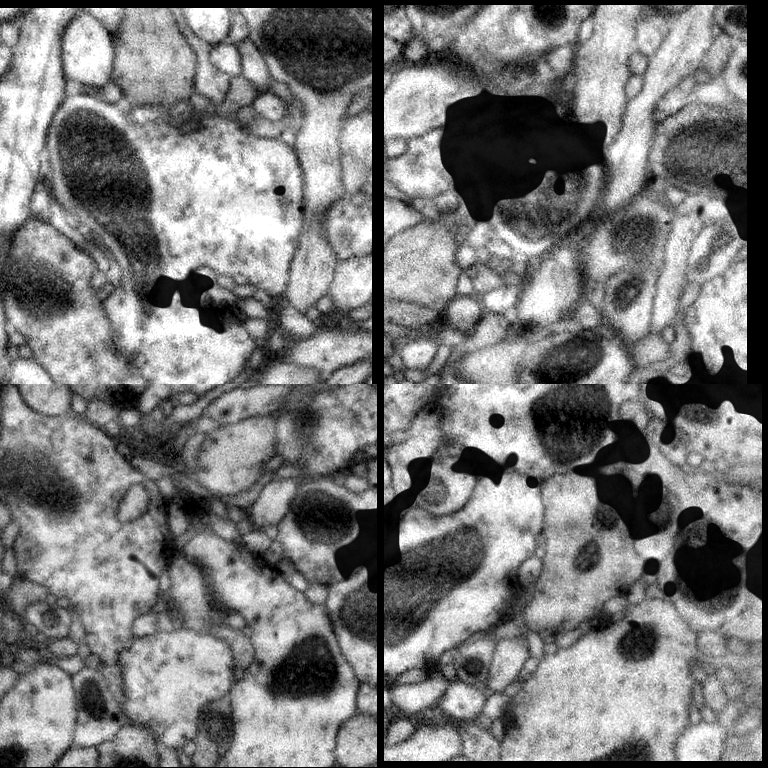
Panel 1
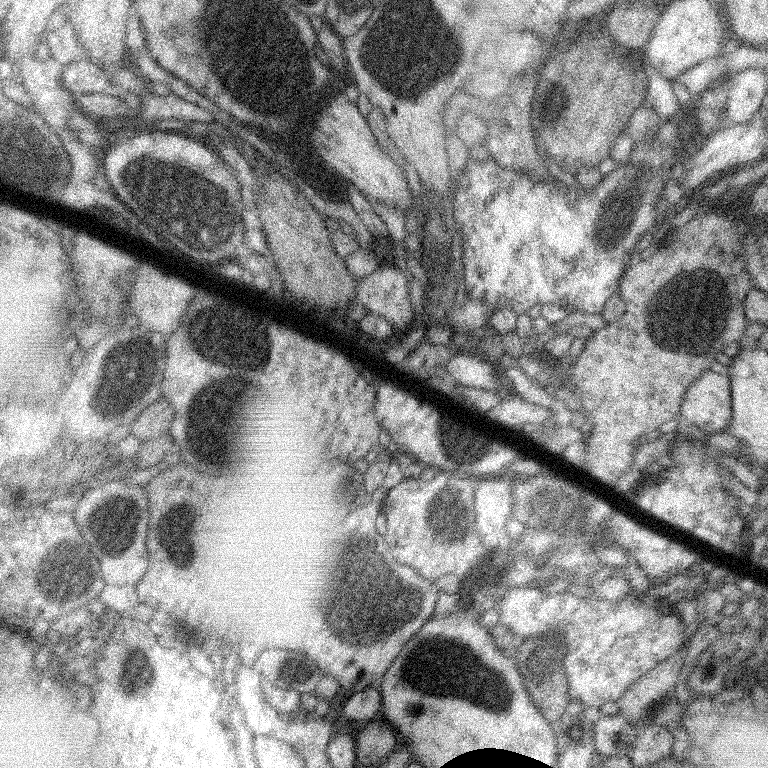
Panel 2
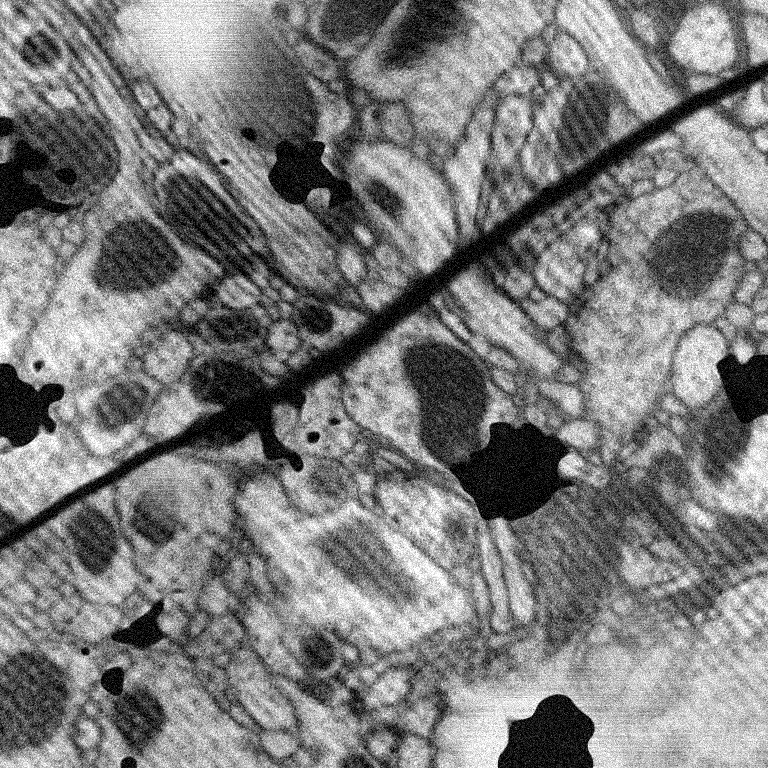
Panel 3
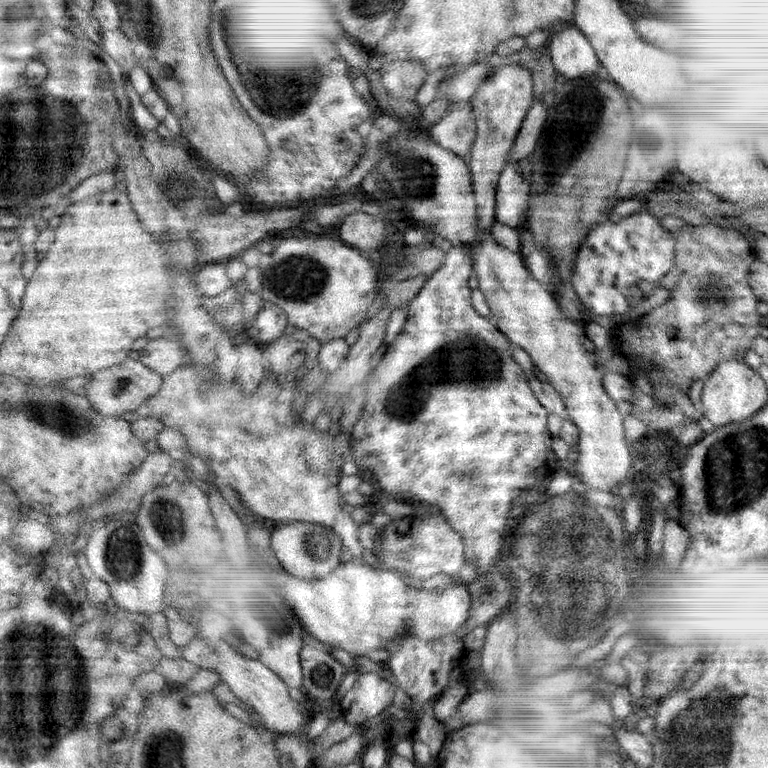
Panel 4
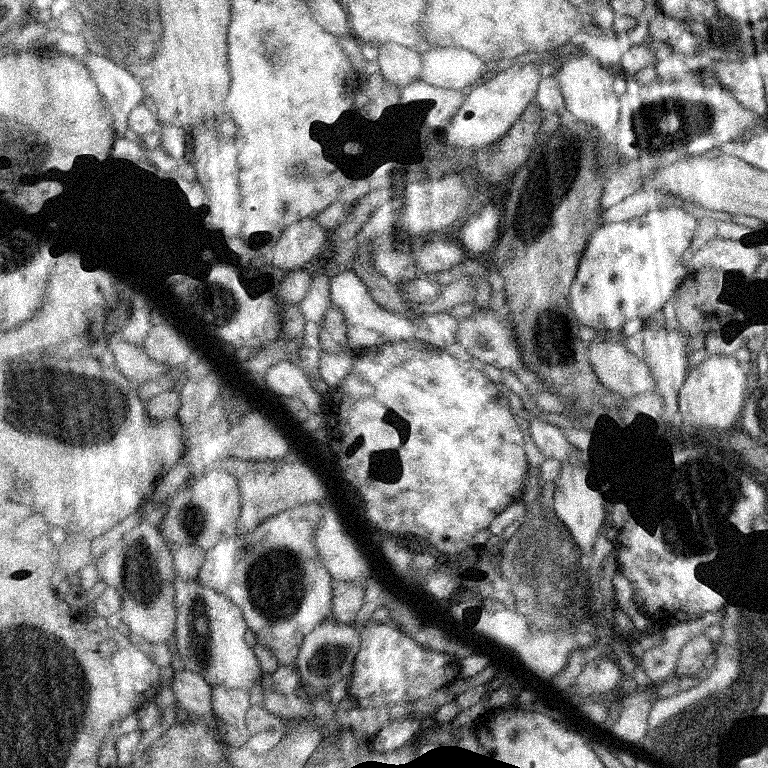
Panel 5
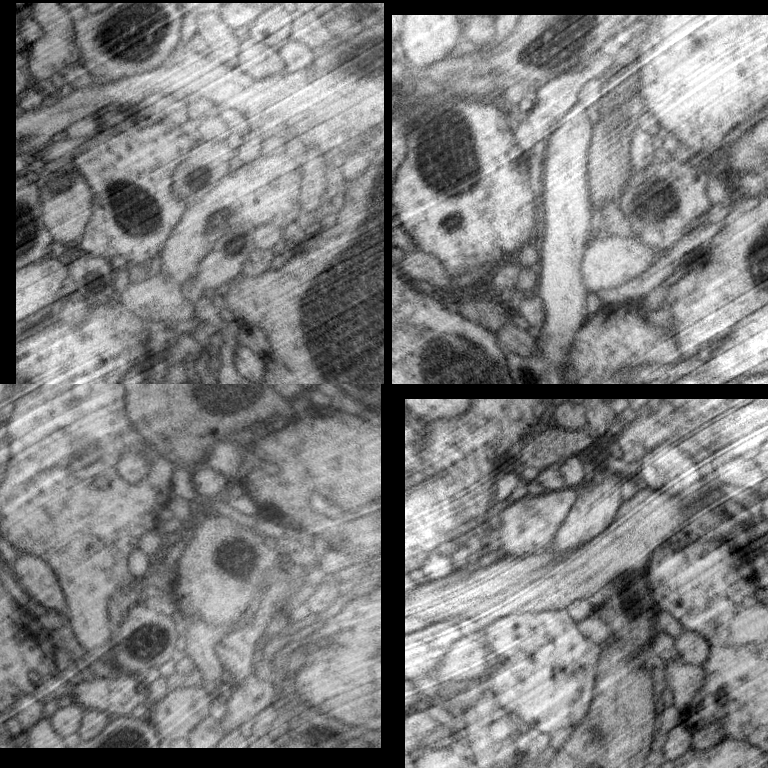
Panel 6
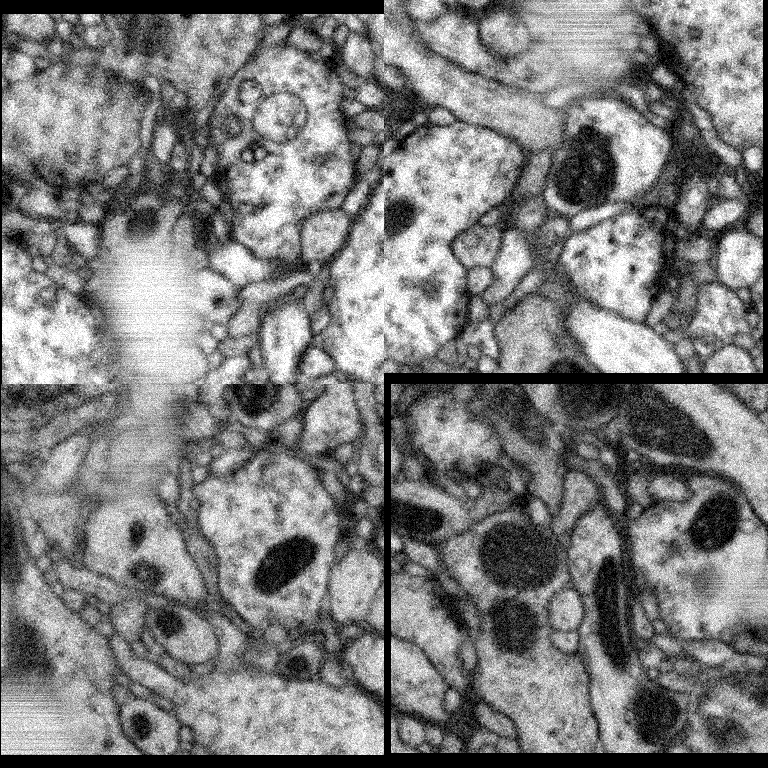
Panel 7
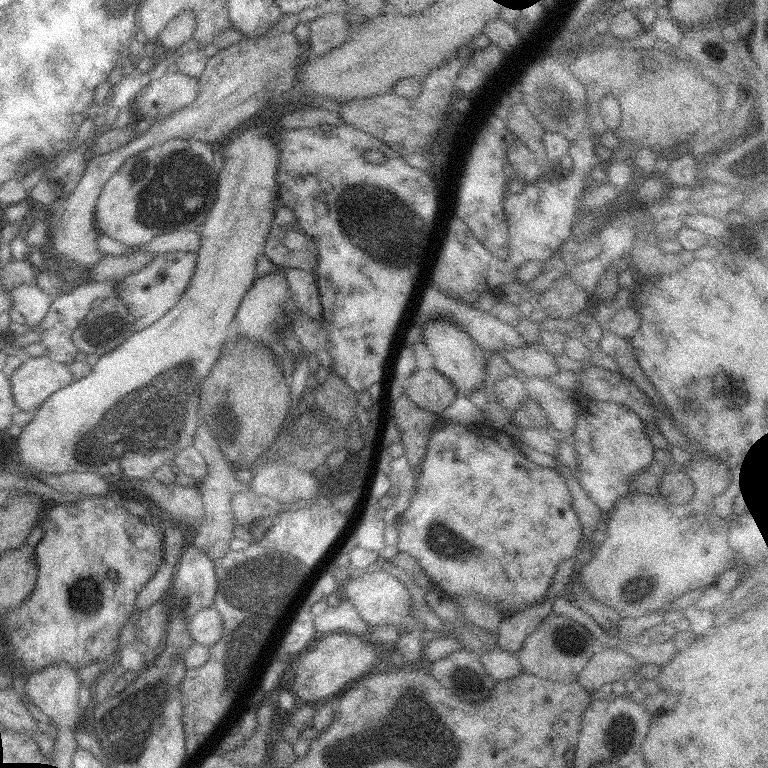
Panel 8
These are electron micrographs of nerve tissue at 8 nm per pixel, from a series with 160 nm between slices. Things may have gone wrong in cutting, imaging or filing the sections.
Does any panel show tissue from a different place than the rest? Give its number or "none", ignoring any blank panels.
none

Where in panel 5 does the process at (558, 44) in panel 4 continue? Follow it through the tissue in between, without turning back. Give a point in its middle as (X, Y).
(589, 91)

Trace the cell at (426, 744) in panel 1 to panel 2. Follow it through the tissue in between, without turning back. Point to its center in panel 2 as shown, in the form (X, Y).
(280, 766)

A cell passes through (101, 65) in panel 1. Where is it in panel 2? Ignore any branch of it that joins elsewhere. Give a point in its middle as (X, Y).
(692, 32)

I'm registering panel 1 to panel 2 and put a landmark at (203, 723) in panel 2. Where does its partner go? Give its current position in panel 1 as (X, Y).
(546, 715)

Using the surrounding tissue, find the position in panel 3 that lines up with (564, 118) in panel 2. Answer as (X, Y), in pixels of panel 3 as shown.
(598, 111)

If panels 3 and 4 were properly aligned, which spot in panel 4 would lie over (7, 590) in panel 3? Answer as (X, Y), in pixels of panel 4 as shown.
(31, 571)

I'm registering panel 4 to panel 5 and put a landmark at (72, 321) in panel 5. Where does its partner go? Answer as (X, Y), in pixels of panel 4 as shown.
(45, 355)

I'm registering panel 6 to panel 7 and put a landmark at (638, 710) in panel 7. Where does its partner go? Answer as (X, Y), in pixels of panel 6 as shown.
(541, 362)

